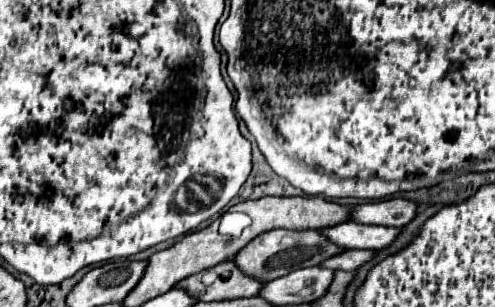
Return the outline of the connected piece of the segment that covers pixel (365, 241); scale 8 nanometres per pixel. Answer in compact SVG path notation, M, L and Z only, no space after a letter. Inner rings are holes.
M357 221L339 223L329 229L321 229L325 237L329 237L339 247L347 249L385 249L389 247L401 233L397 227L379 227L379 225L363 225Z

